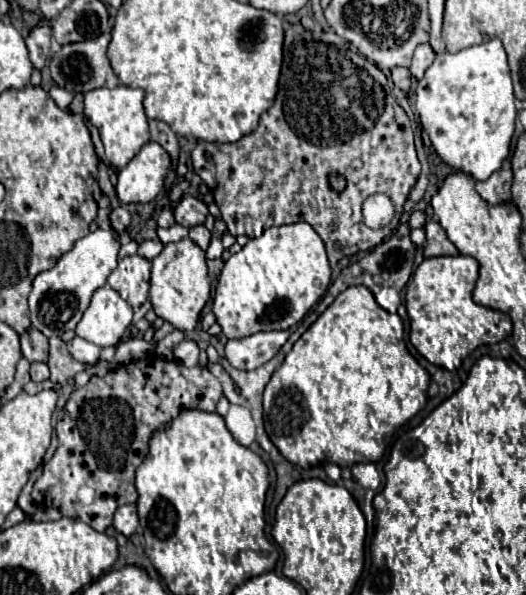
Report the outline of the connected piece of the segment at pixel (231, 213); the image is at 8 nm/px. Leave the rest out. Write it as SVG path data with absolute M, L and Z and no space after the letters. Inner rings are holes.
M302 23L286 27L284 63L276 101L266 113L262 113L258 129L236 143L198 141L192 151L192 165L210 187L212 197L220 207L220 215L234 237L252 237L254 225L258 223L262 229L270 229L306 221L322 237L330 263L338 263L342 257L368 251L382 243L382 239L396 229L404 201L420 175L410 119L392 95L392 83L388 77L346 39L336 37L332 43L324 43L324 39L314 39ZM328 173L344 173L348 181L344 193L330 193ZM376 193L386 193L396 207L396 217L390 223L390 229L370 229L362 221L362 203L366 197ZM330 223L336 225L334 231L330 229ZM336 243L340 243L342 249L336 249Z

